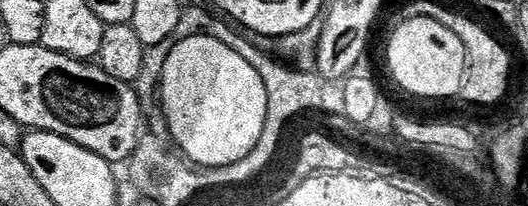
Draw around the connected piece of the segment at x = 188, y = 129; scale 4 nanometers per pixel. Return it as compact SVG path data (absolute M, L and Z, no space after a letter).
M209 36L176 41L172 47L165 56L161 75L161 108L169 123L174 145L202 169L231 166L251 156L263 134L268 116L267 90L258 71L230 46Z

